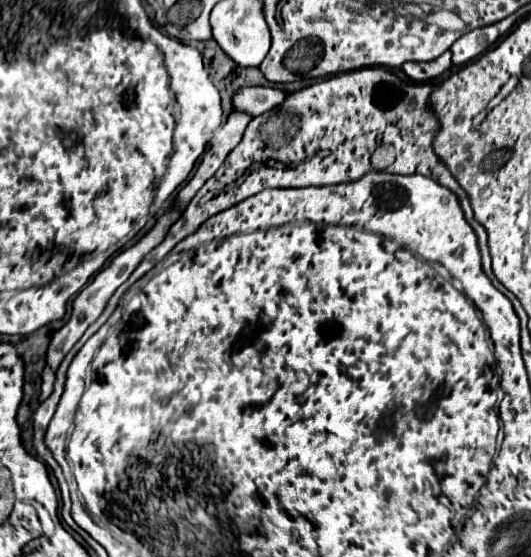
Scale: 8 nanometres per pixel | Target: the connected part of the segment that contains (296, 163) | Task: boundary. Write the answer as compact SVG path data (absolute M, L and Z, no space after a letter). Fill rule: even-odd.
M373 67L373 69L357 69L349 73L341 73L335 77L329 77L325 81L319 81L315 85L309 85L297 93L291 93L277 109L267 111L259 117L253 117L251 123L247 125L247 131L241 139L241 143L227 155L223 167L197 191L195 199L191 199L189 207L185 213L169 227L163 243L159 243L151 253L145 255L145 259L139 263L139 267L131 273L131 277L113 293L109 299L105 311L101 317L85 331L85 335L79 339L79 343L65 355L57 369L57 381L53 387L53 393L49 399L45 399L37 411L33 413L33 447L37 455L51 467L59 489L63 497L63 519L73 523L71 519L71 499L69 499L69 489L67 481L61 473L61 467L53 459L53 455L47 451L43 445L43 433L57 409L57 403L63 393L63 383L65 383L65 373L79 351L81 343L89 337L89 333L95 333L113 313L117 307L119 297L127 291L131 283L141 279L149 269L153 269L181 239L187 235L195 233L197 227L209 219L215 213L221 213L229 209L231 205L267 189L267 187L321 187L321 185L335 185L335 183L345 183L345 181L355 181L367 171L371 171L369 157L371 153L383 145L389 143L397 149L397 159L389 167L389 173L401 173L401 175L411 175L411 173L421 173L437 183L449 187L461 201L463 213L467 223L473 223L473 211L469 205L467 193L461 189L461 185L453 179L453 175L439 163L439 159L433 155L433 137L439 131L439 123L435 119L435 113L425 105L427 97L431 95L433 85L427 83L413 83L395 77L387 69ZM291 117L293 117L293 135L291 135Z

